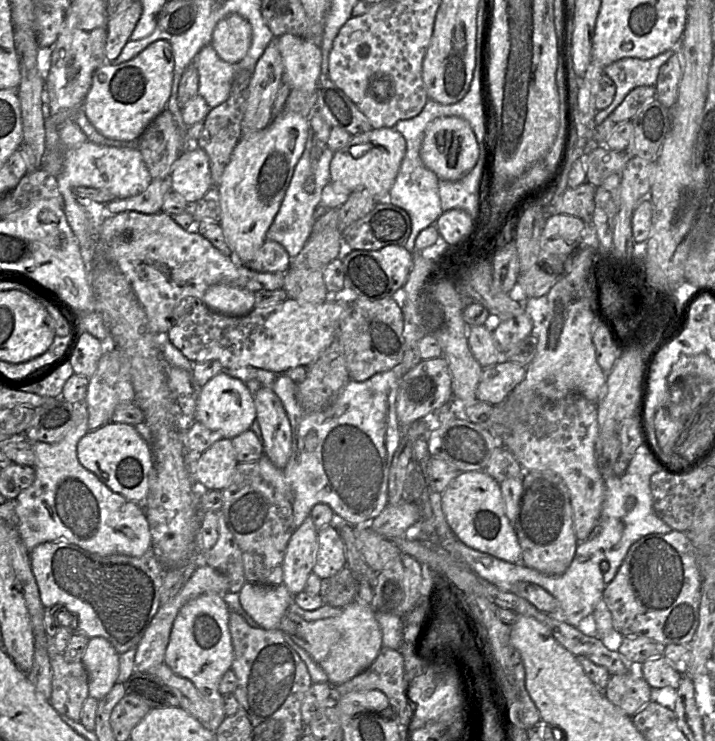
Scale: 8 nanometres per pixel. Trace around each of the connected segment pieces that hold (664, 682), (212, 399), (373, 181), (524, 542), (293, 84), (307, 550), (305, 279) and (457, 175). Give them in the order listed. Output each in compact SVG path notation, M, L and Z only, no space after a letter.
M664 655L648 659L638 665L638 673L651 688L672 687L677 689L682 679L682 674Z
M222 370L201 386L194 421L200 422L210 430L219 432L222 437L232 439L251 429L255 419L254 395L240 379L234 378Z
M394 127L371 129L351 137L349 142L334 152L330 163L330 179L340 183L351 193L369 191L377 200L386 199L398 175L406 153L406 140Z
M551 470L524 472L513 527L522 549L523 565L551 576L561 575L567 570L579 541L574 531L569 491L560 475Z
M286 33L277 37L277 45L284 64L283 79L291 89L317 91L322 65L319 44Z
M311 516L293 532L283 563L283 585L292 595L304 591L309 574L315 564L318 529Z
M325 229L312 233L301 252L291 260L291 265L284 276L284 290L288 298L298 302L321 304L327 301L327 288L323 272L334 259L339 258L343 234L338 229Z
M458 116L434 119L426 128L420 149L423 164L434 172L439 180L458 181L466 177L475 167L479 158L479 144L469 122Z

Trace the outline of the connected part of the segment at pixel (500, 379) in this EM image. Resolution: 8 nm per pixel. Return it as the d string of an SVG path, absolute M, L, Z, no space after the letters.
M499 361L484 368L476 389L476 399L491 405L502 403L525 378L526 367L513 361Z

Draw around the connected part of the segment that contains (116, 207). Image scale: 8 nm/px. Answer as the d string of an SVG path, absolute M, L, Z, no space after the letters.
M170 175L165 179L153 179L148 188L135 196L114 199L106 204L106 213L115 215L125 211L144 214L161 212L164 198L171 191Z

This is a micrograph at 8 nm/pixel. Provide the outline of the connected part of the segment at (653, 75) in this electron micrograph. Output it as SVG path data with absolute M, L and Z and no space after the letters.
M669 49L651 59L623 58L606 66L604 73L614 81L616 92L610 106L596 113L596 125L601 124L636 87L655 86L661 66L674 53L674 49Z

